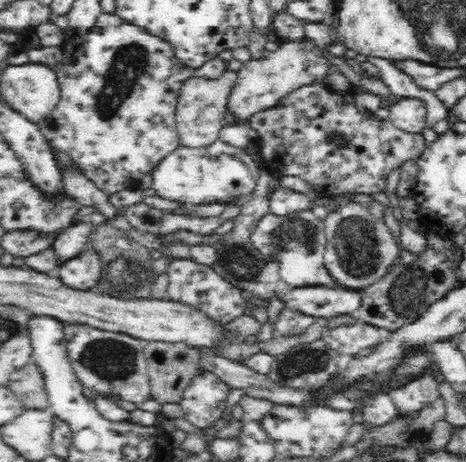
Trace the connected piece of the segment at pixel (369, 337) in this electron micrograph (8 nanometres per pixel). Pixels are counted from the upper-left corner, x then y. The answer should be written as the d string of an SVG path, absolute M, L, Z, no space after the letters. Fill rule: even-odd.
M352 324L329 328L324 342L339 354L355 355L364 348L379 345L382 342L382 330L373 324Z

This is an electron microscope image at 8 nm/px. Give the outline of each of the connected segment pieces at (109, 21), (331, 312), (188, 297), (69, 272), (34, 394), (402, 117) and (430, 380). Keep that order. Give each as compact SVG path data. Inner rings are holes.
M116 13L99 14L88 32L69 33L62 47L64 60L53 67L61 90L59 104L38 127L51 148L68 153L76 167L109 196L152 182L150 173L159 160L180 146L176 114L184 81L192 77L220 78L227 66L218 54L200 68L185 66L176 58L174 47L167 40L139 25L128 24Z
M302 286L276 296L288 308L313 317L330 318L350 314L360 306L360 294L348 288Z
M172 258L167 265L166 273L169 277L166 298L179 300L200 309L211 316L216 324L222 326L245 314L247 306L245 292L224 280L224 277L221 277L220 273L217 273L211 266L198 263L190 258Z
M82 252L80 256L60 264L55 274L67 287L79 291L93 290L102 274L102 262L96 252Z
M34 362L16 369L11 374L7 387L18 396L26 409L46 409L49 406L45 378Z
M401 97L399 102L392 103L389 110L388 120L402 131L422 133L426 127L426 103L418 98Z
M424 373L424 376L407 383L398 390L388 392L390 398L398 407L400 415L414 415L422 410L426 404L431 404L431 402L441 397L438 390L439 383L430 373Z

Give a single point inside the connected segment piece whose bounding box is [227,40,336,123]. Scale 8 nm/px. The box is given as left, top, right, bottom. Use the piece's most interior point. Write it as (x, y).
(261, 84)

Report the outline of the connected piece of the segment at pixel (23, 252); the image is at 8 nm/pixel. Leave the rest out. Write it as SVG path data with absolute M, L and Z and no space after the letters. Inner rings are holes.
M6 231L1 246L4 253L24 258L52 247L55 238L56 236L45 235L38 231Z

